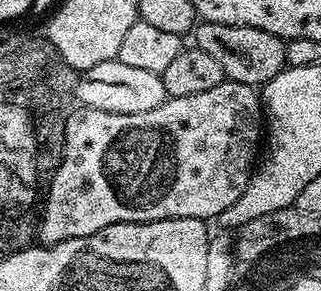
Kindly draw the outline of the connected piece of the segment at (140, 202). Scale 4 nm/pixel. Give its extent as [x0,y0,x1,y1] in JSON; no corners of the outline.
[38,80,265,246]

